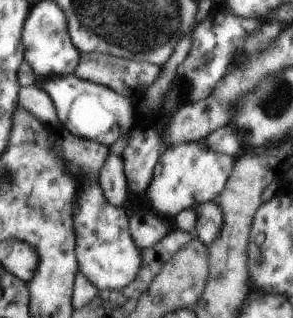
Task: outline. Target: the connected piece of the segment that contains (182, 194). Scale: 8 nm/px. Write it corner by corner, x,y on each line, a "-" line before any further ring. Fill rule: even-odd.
200,141
167,147
156,162
153,180
146,190
147,201
156,215
174,222
183,210
213,201
217,203
233,172
236,158
207,149

